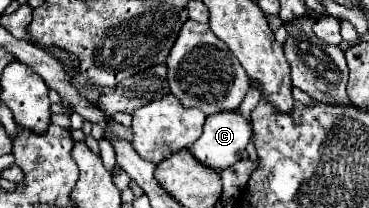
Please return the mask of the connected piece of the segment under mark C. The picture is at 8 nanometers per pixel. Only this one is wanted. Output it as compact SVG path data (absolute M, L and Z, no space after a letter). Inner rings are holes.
M238 110L216 112L206 118L202 136L190 146L190 152L206 166L224 170L240 160L252 138L252 124Z

